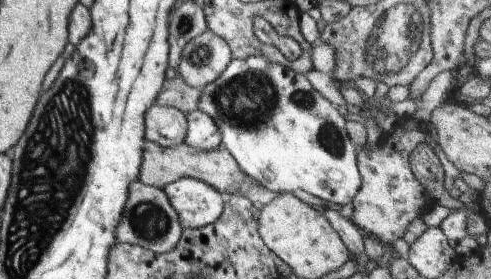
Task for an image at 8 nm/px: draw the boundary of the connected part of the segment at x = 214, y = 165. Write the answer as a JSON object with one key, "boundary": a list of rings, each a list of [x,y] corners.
{"boundary":[[[145,141],[138,181],[163,189],[165,185],[180,178],[194,178],[203,181],[225,196],[238,195],[239,190],[245,184],[254,181],[237,166],[236,160],[224,147],[201,150],[182,143],[176,147],[163,148],[155,143]]]}

